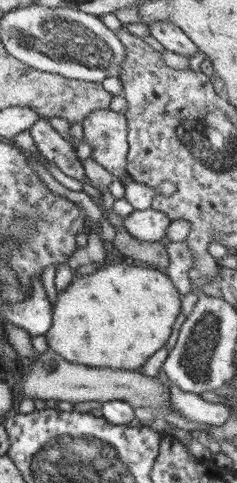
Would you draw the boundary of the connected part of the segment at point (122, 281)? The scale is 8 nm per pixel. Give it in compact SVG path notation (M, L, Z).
M103 264L93 274L74 278L65 291L57 292L51 326L44 334L45 342L53 353L78 365L135 371L167 342L173 323L181 313L180 303L177 290L160 270Z

